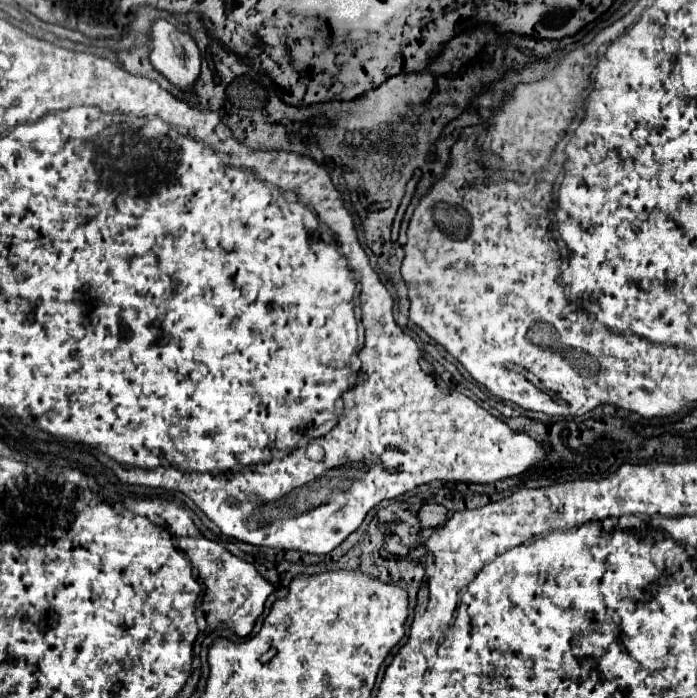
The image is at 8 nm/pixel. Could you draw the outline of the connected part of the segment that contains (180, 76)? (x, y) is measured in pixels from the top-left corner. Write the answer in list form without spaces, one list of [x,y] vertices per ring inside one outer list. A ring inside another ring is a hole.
[[[158,19],[150,29],[150,63],[170,83],[188,89],[200,75],[200,51],[188,47],[184,33],[170,21]]]

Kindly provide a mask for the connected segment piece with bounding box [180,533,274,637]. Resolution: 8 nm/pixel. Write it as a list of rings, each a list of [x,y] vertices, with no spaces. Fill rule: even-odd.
[[[200,533],[188,535],[180,543],[180,549],[188,555],[192,565],[198,569],[200,583],[206,585],[204,601],[202,601],[200,609],[206,613],[208,627],[214,629],[214,627],[218,627],[218,623],[224,621],[230,625],[230,629],[236,635],[246,637],[252,631],[252,625],[258,619],[258,615],[262,613],[264,603],[266,603],[268,595],[274,591],[274,587],[256,571],[256,567],[252,563],[246,563],[246,561],[234,557],[222,545],[208,541]]]

